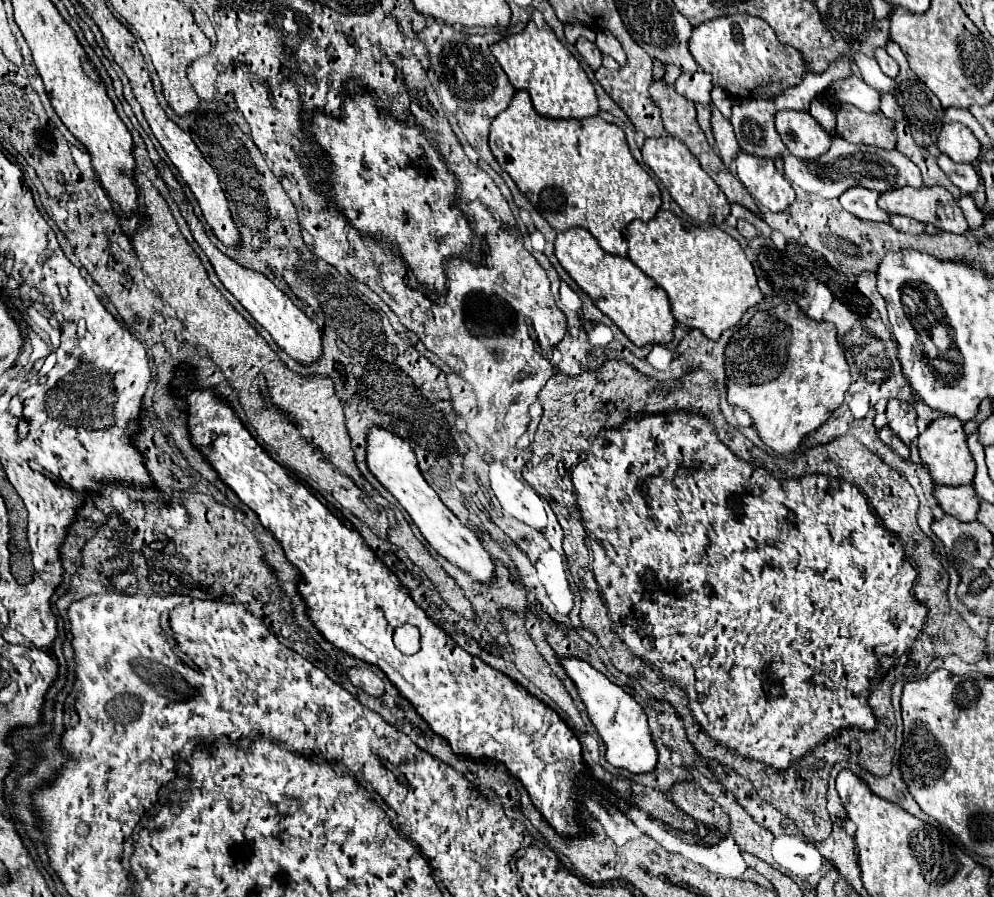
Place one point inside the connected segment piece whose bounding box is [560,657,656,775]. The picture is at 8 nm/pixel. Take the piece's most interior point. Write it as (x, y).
(621, 723)

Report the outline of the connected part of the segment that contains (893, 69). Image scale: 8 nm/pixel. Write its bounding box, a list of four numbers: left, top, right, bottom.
[876,49,898,77]

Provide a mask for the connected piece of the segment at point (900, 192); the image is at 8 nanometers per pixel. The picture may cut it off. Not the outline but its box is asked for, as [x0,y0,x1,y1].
[878,187,968,233]

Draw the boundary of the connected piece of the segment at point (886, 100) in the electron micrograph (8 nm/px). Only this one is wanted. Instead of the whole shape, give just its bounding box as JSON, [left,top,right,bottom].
[880,95,898,123]

